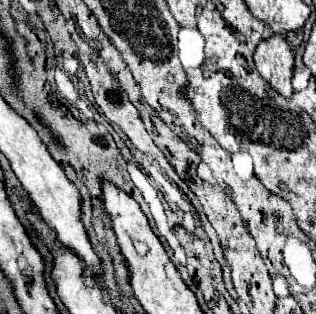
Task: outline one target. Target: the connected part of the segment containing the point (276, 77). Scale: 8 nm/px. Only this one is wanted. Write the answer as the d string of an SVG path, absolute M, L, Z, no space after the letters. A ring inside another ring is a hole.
M271 36L263 40L255 50L255 66L261 78L277 90L281 96L291 98L291 76L293 76L293 50L283 36Z

